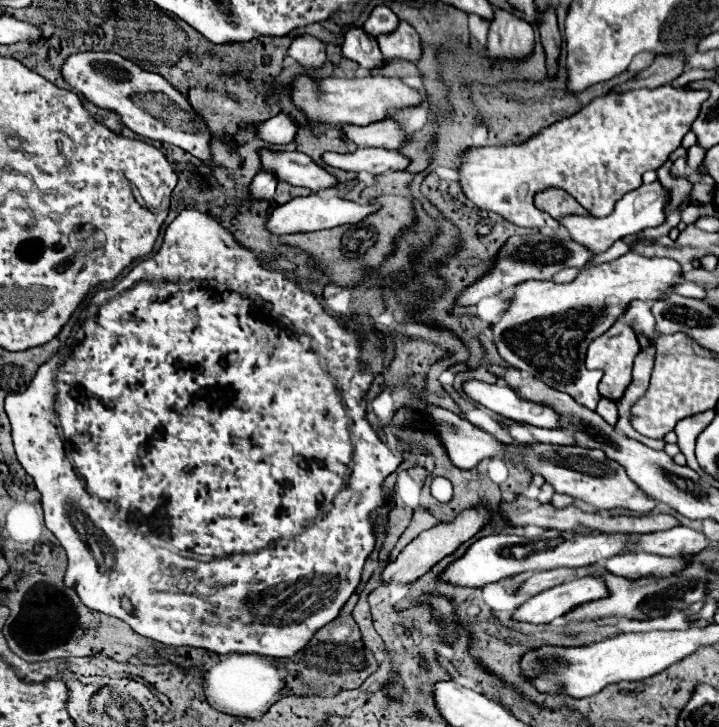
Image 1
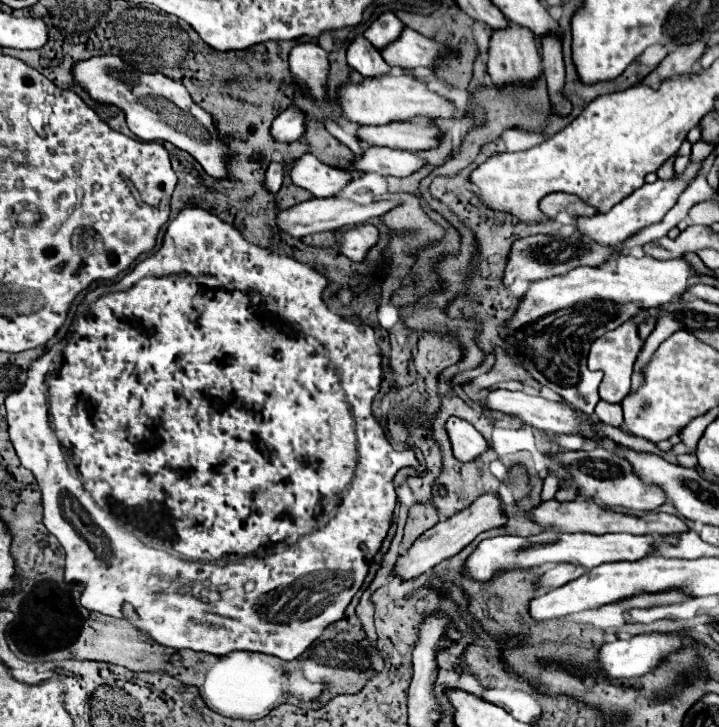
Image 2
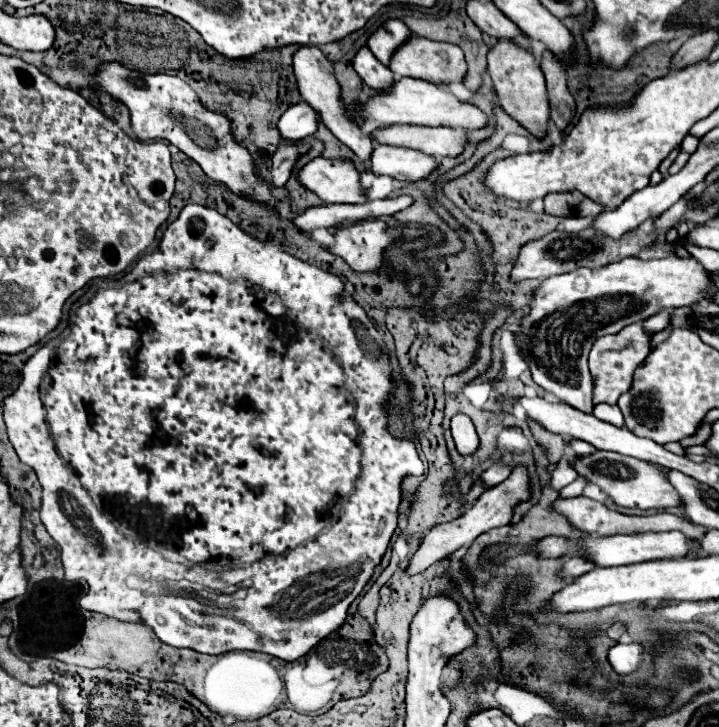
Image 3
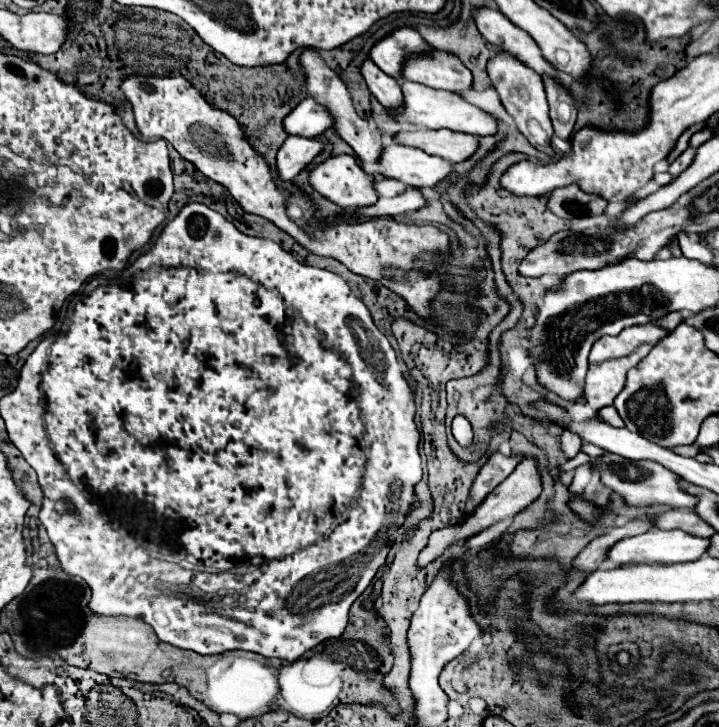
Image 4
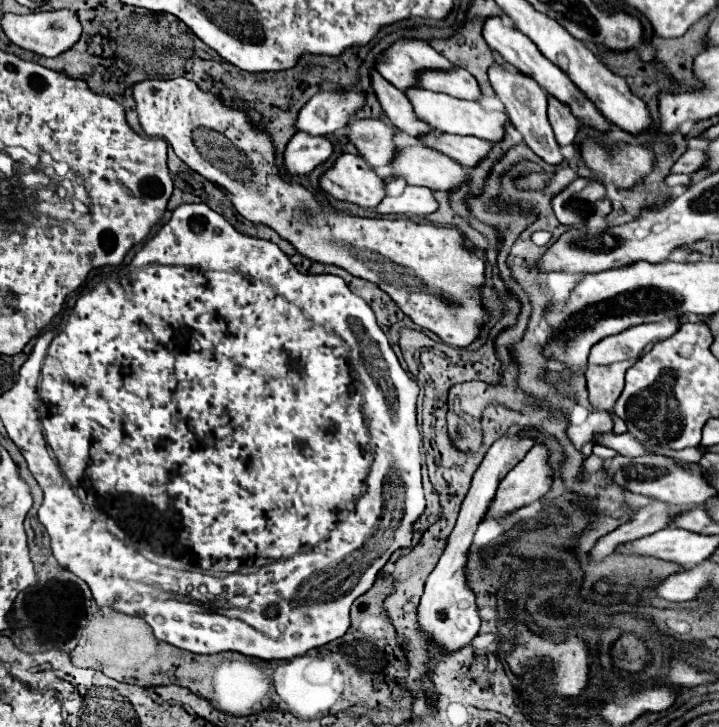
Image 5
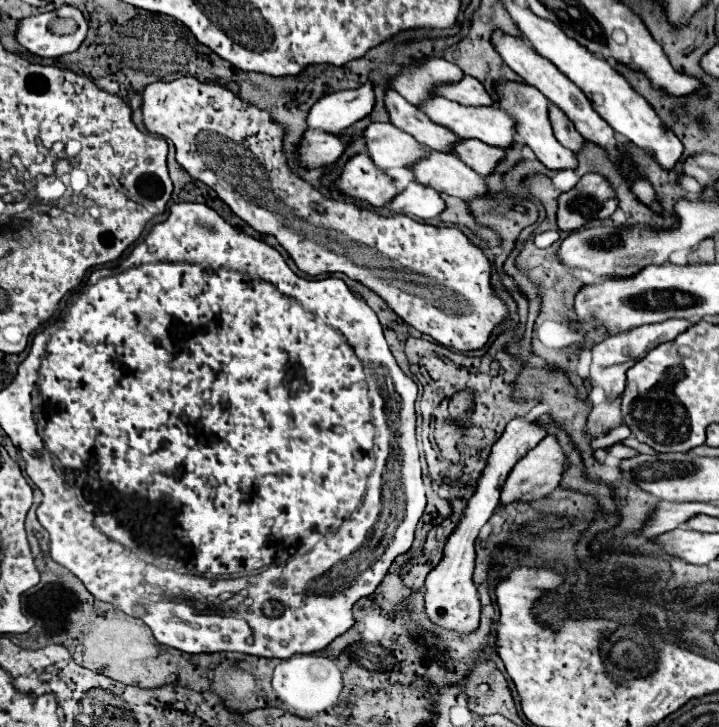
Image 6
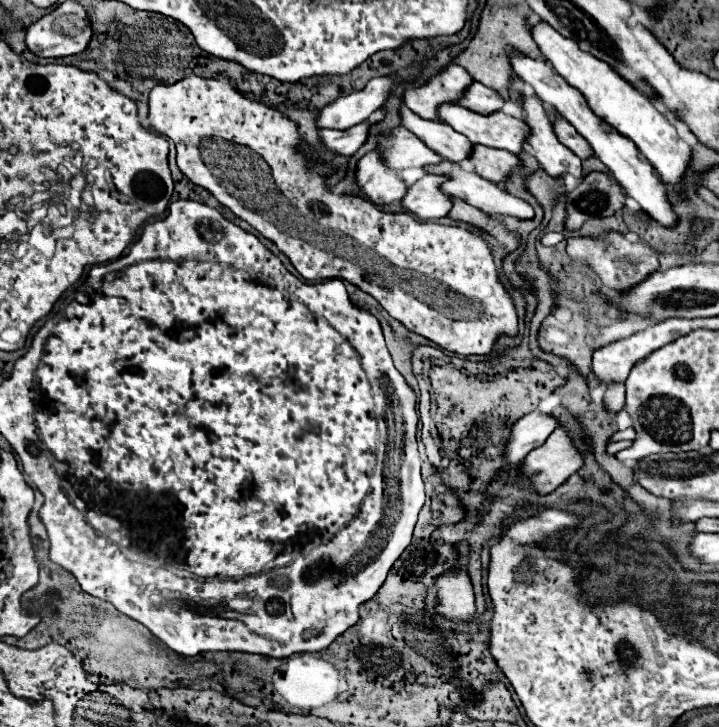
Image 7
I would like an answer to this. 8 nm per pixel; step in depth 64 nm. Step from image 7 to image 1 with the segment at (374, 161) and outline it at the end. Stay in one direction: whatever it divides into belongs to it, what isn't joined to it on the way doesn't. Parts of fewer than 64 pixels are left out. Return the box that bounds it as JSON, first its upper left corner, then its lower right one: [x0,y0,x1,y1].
[258,150,338,192]

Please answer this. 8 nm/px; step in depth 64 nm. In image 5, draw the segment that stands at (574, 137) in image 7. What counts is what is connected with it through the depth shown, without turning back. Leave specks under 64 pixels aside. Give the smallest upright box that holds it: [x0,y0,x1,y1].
[548,98,578,144]

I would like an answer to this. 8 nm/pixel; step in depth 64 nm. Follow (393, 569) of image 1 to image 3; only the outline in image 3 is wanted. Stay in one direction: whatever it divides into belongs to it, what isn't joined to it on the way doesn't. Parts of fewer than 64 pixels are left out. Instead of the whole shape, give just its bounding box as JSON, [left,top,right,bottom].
[408,468,530,574]

